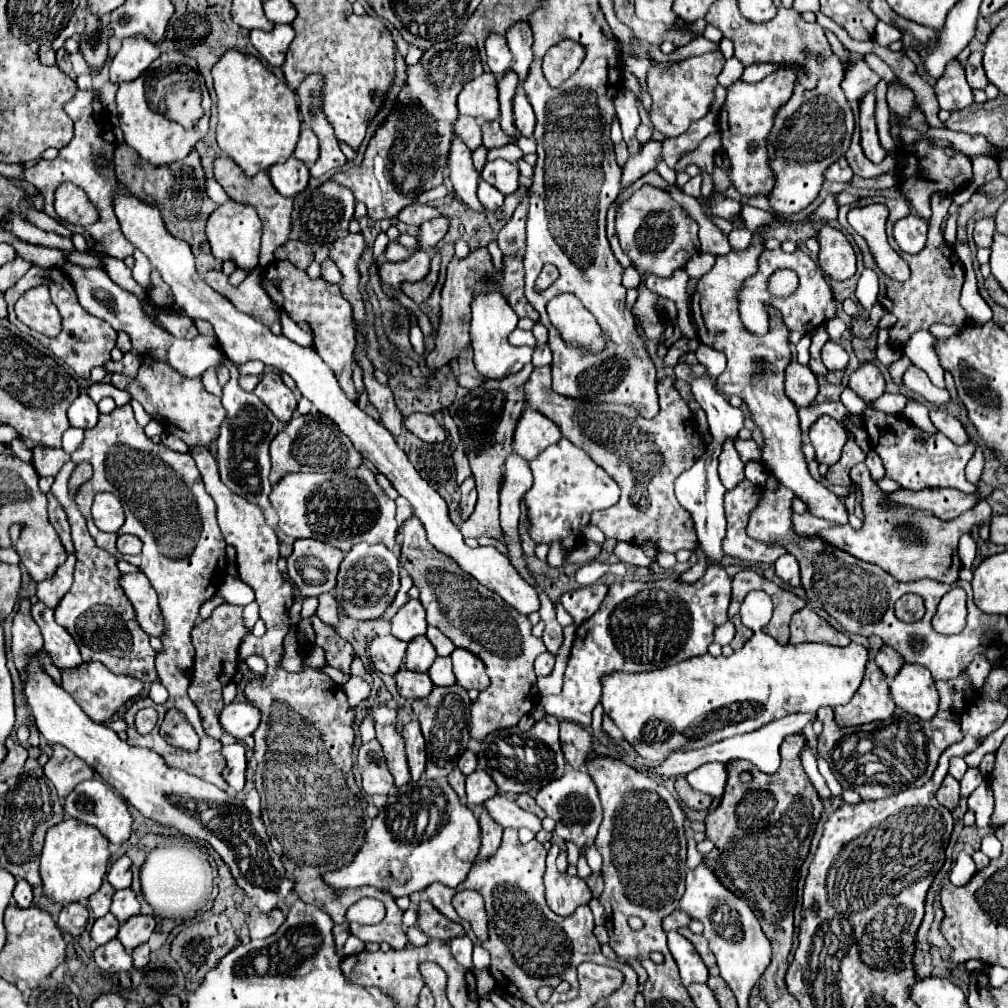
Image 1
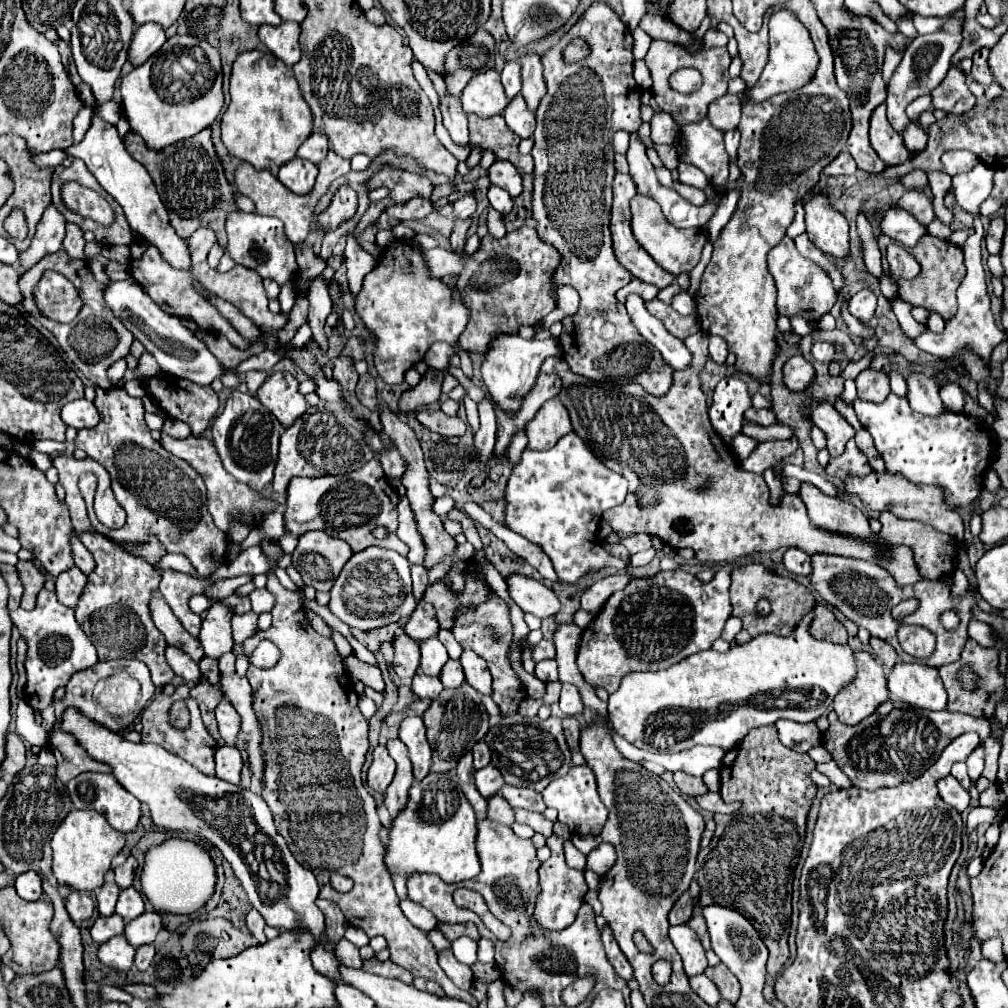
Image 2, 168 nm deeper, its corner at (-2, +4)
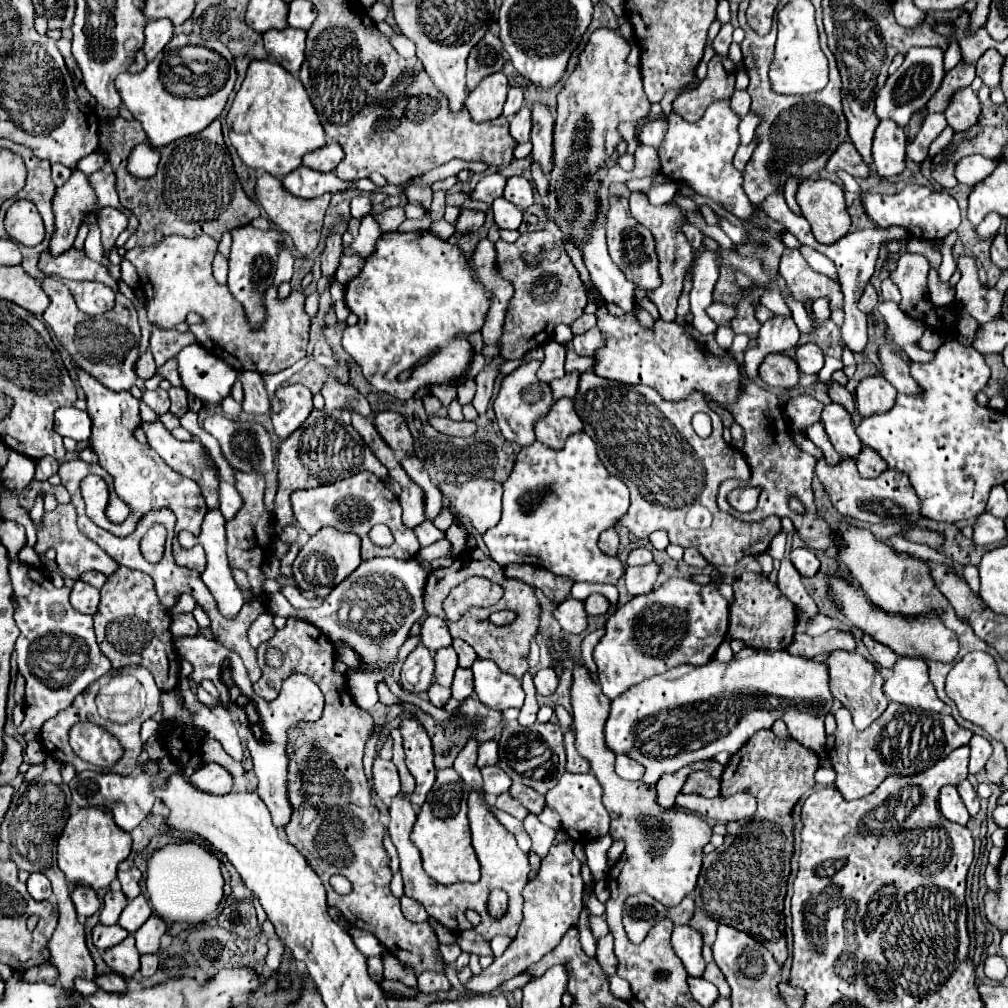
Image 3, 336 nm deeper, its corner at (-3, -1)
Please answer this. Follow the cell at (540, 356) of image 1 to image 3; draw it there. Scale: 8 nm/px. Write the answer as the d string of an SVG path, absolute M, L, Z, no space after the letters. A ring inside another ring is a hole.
M566 324L558 325L554 330L554 339L561 344L567 344L573 338L571 327Z

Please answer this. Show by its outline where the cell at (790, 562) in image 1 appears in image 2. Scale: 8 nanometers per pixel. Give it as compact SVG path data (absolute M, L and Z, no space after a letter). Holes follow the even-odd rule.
M787 549L783 555L783 565L793 575L809 575L811 573L811 557L801 549Z

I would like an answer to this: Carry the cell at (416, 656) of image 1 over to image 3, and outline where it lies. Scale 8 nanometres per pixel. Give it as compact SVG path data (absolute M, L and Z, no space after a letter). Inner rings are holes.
M452 646L442 648L442 650L436 652L436 672L434 672L436 684L450 688L456 668L458 668L458 656L456 656Z

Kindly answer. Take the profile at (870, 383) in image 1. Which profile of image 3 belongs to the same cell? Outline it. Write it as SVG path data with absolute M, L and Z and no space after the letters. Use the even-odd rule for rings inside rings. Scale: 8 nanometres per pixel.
M880 374L868 376L858 384L856 404L862 418L888 412L896 404L896 388L892 388L892 384L888 384Z

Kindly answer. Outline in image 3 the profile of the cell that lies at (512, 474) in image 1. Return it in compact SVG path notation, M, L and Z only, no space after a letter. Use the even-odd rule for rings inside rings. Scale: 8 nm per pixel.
M526 362L516 372L504 378L500 392L494 400L494 412L498 426L508 442L516 442L520 446L528 446L536 440L534 436L534 424L544 418L550 412L550 406L554 404L552 388L546 382L540 382L536 372L540 368L540 362Z

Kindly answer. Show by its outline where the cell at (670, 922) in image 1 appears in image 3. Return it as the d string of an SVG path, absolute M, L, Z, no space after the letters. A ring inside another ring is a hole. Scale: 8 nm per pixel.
M686 896L676 908L670 908L670 912L668 912L668 916L672 918L674 924L688 924L692 914L694 914L694 902L690 896Z

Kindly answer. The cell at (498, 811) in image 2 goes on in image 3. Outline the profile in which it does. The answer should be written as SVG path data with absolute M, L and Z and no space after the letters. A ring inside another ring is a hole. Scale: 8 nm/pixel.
M506 792L506 794L500 794L500 796L496 798L496 808L512 814L512 816L518 818L518 820L524 820L524 818L530 814L516 798L512 798L508 792Z

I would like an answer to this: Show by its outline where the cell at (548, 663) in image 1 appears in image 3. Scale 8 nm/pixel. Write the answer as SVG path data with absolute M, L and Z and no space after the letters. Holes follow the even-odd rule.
M544 668L544 670L538 670L538 674L534 676L534 684L536 684L536 692L540 696L550 696L550 694L554 694L554 690L558 686L558 678L552 668Z

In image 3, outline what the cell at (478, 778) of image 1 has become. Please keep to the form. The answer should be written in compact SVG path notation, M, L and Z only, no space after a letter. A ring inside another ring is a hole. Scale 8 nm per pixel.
M500 766L482 768L482 776L484 776L484 792L488 796L500 796L500 794L508 792L512 786L510 776Z

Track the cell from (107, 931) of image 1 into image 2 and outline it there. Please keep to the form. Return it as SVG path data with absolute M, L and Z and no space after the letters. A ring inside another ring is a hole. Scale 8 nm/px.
M115 913L109 915L109 917L99 917L91 927L91 937L93 937L93 941L103 943L103 941L109 941L115 935L121 935L123 927L125 927L123 919Z

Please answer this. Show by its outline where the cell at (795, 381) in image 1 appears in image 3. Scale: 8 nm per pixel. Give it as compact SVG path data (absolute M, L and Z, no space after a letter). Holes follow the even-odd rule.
M768 354L760 364L758 376L772 388L794 388L800 372L794 358L784 354Z

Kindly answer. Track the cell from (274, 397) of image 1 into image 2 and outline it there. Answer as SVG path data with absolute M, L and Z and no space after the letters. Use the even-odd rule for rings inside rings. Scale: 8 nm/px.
M275 371L259 387L257 397L283 425L293 425L307 409L305 397L297 391L297 387L299 381L291 373Z

